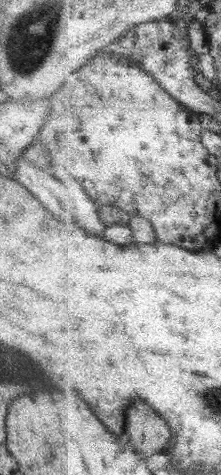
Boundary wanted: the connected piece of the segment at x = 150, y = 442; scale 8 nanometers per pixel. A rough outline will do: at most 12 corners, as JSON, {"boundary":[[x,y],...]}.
{"boundary":[[146,400],[127,416],[130,442],[145,459],[166,453],[171,424]]}

